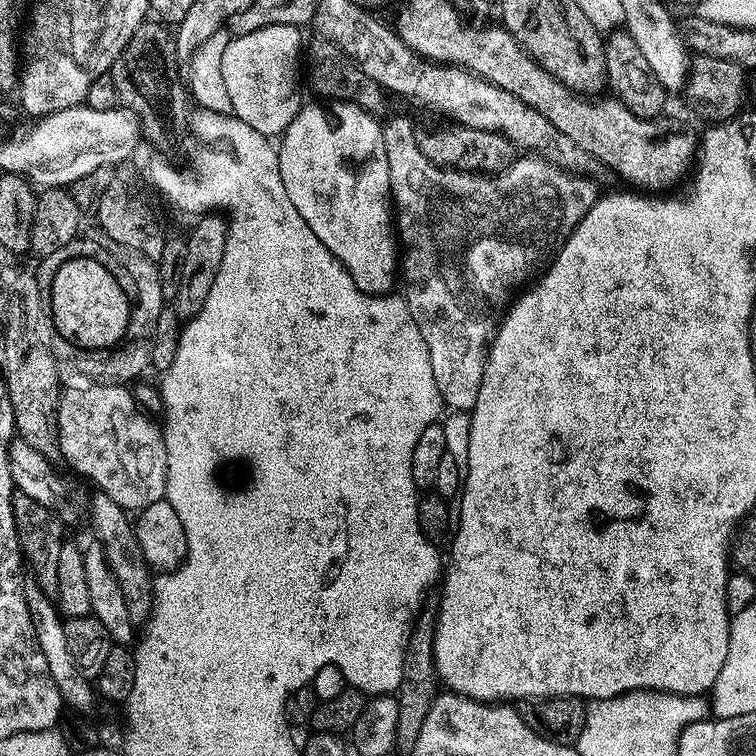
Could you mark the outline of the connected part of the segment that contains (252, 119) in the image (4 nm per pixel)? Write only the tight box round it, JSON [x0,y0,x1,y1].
[222,26,302,138]

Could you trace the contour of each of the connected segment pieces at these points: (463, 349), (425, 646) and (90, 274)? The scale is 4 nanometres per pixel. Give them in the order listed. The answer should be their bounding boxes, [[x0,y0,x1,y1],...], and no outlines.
[[383,117,598,413],[396,599,438,753],[50,257,133,350]]

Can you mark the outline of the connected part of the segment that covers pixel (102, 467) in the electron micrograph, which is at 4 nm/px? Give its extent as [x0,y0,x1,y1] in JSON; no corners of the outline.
[56,382,168,514]

